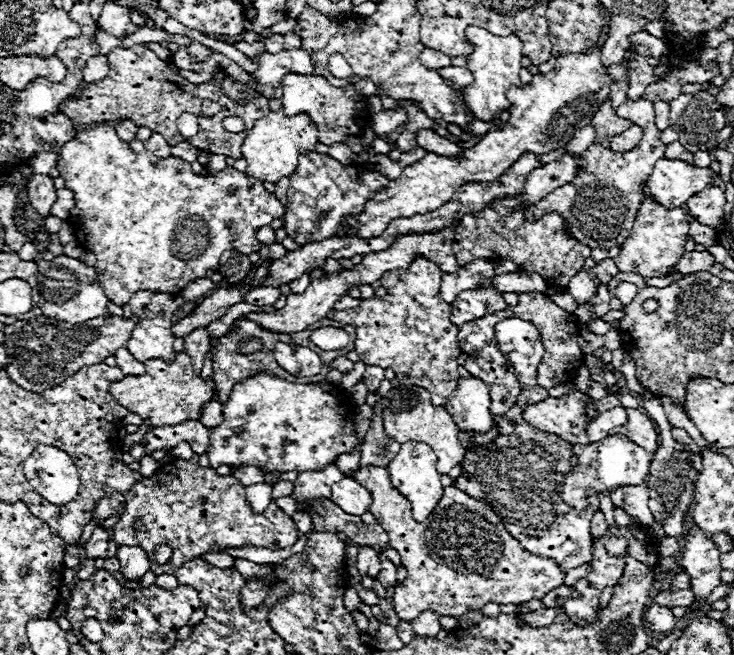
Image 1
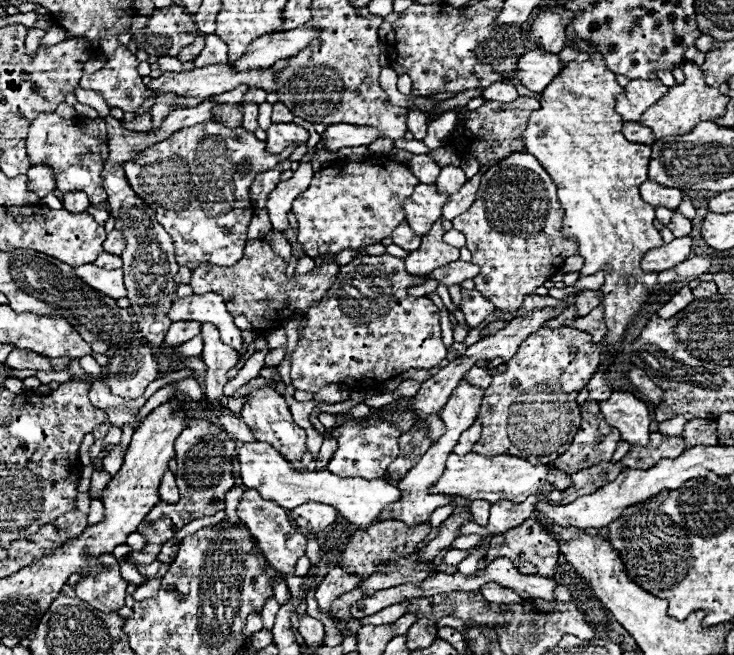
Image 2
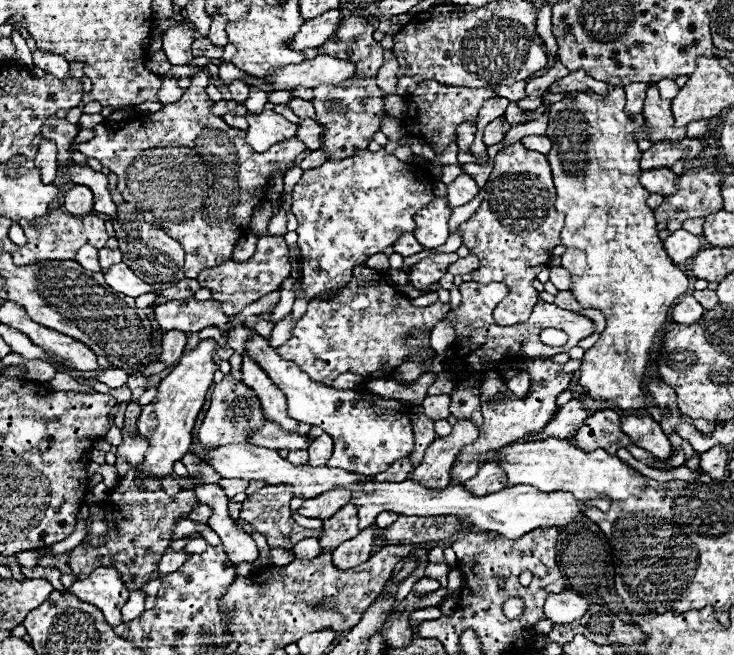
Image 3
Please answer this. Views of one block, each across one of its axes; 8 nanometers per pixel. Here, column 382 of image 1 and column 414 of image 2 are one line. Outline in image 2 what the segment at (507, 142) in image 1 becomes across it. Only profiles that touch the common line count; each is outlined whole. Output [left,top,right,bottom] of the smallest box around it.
[404,184,448,236]

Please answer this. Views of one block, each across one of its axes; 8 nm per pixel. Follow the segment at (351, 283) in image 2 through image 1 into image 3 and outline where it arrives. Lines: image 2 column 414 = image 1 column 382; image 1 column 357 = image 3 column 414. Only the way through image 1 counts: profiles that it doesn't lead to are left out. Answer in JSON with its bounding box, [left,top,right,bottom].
[276,266,452,386]

